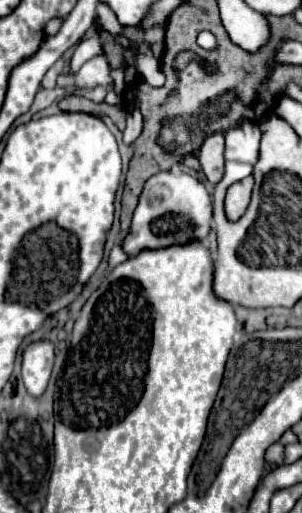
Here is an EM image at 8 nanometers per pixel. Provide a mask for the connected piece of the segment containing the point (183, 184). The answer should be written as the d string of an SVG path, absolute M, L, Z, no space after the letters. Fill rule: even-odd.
M188 172L180 174L154 174L140 196L140 202L132 216L130 234L122 248L128 256L136 256L142 250L160 250L168 246L184 246L190 242L202 242L212 224L212 194L204 180Z

